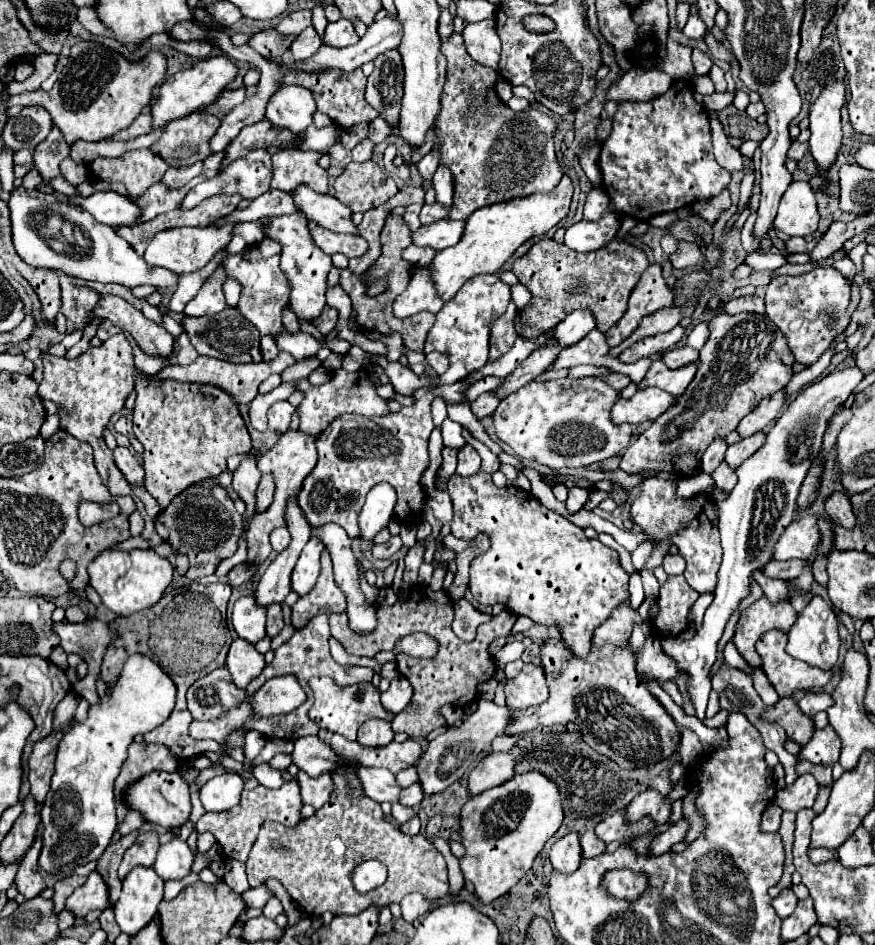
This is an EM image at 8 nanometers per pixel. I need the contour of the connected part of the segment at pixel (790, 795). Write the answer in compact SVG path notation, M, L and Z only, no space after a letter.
M804 773L796 779L794 785L778 789L776 793L776 803L784 809L784 811L800 811L804 807L812 807L816 797L818 797L818 781L814 779L814 775Z

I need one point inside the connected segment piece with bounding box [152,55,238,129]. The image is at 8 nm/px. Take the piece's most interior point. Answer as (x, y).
(189, 90)

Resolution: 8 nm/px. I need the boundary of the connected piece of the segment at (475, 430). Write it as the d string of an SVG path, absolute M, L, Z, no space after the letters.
M466 402L448 405L447 415L451 420L458 422L462 427L467 428L473 437L484 443L489 449L492 449L494 455L500 455L500 453L502 453L500 445L494 443L489 437L484 427L472 413L470 405Z

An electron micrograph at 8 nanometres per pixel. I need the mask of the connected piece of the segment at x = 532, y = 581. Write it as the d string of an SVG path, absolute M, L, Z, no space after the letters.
M506 487L506 499L490 523L490 549L470 563L470 591L482 605L494 605L496 601L516 615L526 615L534 623L558 623L566 645L584 659L591 649L594 629L604 623L610 613L630 599L628 579L622 569L620 557L614 549L602 545L598 539L588 539L580 527L566 521L556 511L546 509L532 493L518 487Z

